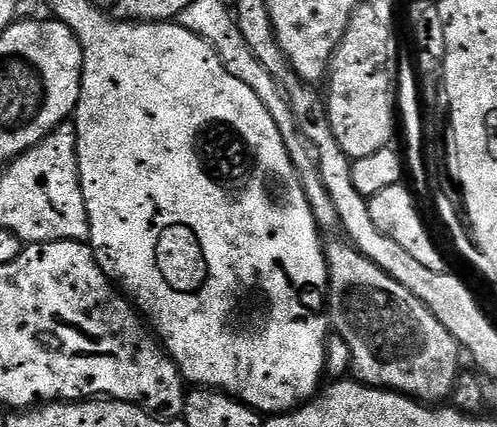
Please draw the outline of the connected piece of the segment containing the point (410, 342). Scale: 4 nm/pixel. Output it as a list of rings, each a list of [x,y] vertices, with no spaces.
[[[346,242],[341,243],[342,244],[327,243],[325,245],[326,265],[330,271],[330,287],[328,289],[328,324],[337,336],[344,338],[344,342],[348,342],[348,350],[352,350],[353,375],[357,377],[361,383],[369,384],[371,388],[385,388],[392,392],[401,392],[403,396],[410,396],[412,399],[427,406],[434,406],[439,402],[449,401],[460,371],[460,365],[458,365],[460,345],[456,342],[456,338],[440,321],[438,321],[438,319],[434,317],[432,310],[428,310],[428,306],[424,306],[424,302],[420,302],[420,298],[416,298],[408,290],[404,290],[404,286],[400,286],[400,282],[396,282],[391,276],[384,274],[384,270],[380,270],[380,266],[376,266],[364,254],[360,254],[357,248]]]

